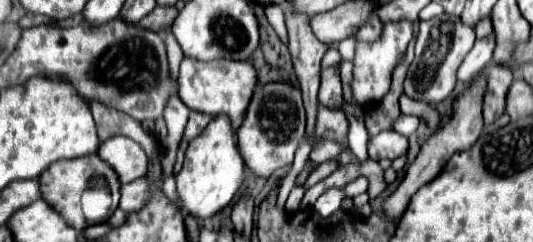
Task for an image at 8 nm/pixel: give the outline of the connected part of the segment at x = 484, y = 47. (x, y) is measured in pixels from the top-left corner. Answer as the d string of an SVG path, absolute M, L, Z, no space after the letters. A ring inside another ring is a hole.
M494 33L484 37L484 39L476 39L474 47L470 49L470 53L464 57L460 69L458 69L458 79L468 83L472 77L476 77L484 67L490 65L492 61L492 53L494 53L496 41L494 41Z

